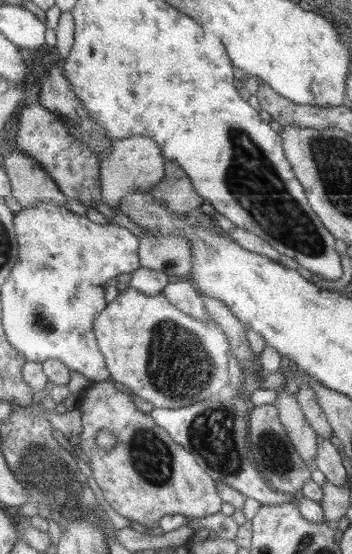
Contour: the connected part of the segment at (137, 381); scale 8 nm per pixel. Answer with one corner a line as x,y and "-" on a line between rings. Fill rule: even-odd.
131,286
118,294
118,297
113,302
108,302
101,314
98,314
93,321
93,332
100,348
101,354
104,356
106,367
110,372
113,382
121,382
125,384
129,390
132,390
135,395
143,398
151,403
154,408
177,409
185,406
191,406
198,402
207,400
213,394
217,394
220,390
229,383
229,350
230,344
228,336
221,330
220,324
215,321
203,321
193,318
179,310
173,303
167,300
167,297
162,293
156,295
146,295

